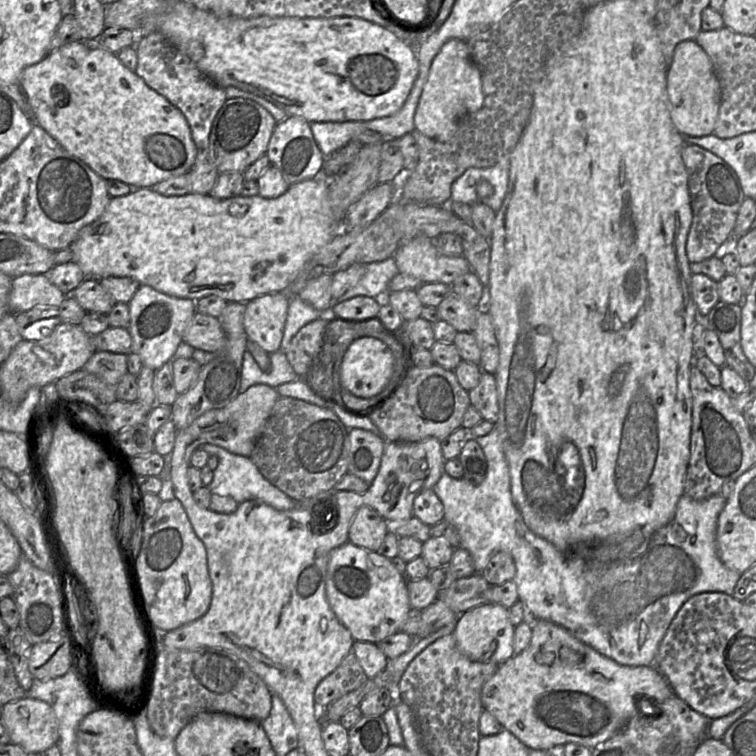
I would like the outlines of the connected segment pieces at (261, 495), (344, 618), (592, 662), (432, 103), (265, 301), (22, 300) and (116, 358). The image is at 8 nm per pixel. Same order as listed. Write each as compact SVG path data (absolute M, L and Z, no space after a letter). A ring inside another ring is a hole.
M213 444L201 445L198 449L202 449L209 455L215 455L218 458L218 466L214 470L213 480L207 486L212 494L228 495L238 504L246 500L257 500L281 511L291 510L297 506L296 501L271 484L261 474L257 466L249 457L233 454L224 448Z
M348 541L330 552L326 598L354 641L377 643L400 631L407 618L411 609L407 581L406 575L398 572L391 559Z
M532 620L532 637L528 646L519 654L512 656L510 659L499 665L497 671L493 676L487 680L481 690L481 702L483 710L490 712L502 725L503 729L510 731L515 737L517 737L523 744L529 747L531 750L544 750L556 753L555 746L564 746L568 743L577 743L593 749L597 745L610 739L616 733L620 732L625 724L638 713L644 715L652 715L647 713L642 704L638 708L638 702L644 702L647 700L653 700L654 702L662 702L668 698L674 696L675 693L668 683L667 679L655 666L637 666L629 667L623 666L615 662L614 660L602 655L594 648L582 643L575 638L567 629L555 624L548 620ZM566 647L567 659L562 659L559 655L561 648ZM554 653L555 659L551 664L542 663L542 654Z
M453 38L442 46L432 61L414 115L415 129L440 142L450 140L456 132L459 120L478 111L483 105L481 72L470 56L466 41Z
M277 292L246 303L243 325L247 337L267 353L280 350L290 300L285 293Z
M23 274L12 278L8 297L10 313L17 314L34 306L59 307L65 294L45 274Z
M96 351L82 368L116 387L128 372L127 355L106 351Z

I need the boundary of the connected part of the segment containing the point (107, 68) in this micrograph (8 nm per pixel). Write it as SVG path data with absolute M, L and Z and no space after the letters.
M74 41L62 45L57 49L50 50L40 62L28 66L23 70L19 80L19 86L25 93L33 109L36 123L53 137L62 148L82 160L105 180L115 179L122 181L131 187L131 191L134 188L152 188L155 184L169 177L185 174L200 157L200 152L192 140L191 131L183 113L165 97L150 88L135 72L130 71L124 66L116 54L94 42Z

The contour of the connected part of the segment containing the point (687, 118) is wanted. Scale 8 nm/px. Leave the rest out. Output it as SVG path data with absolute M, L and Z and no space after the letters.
M685 40L676 45L667 74L667 92L672 121L683 136L713 134L720 108L721 87L709 56L695 40Z

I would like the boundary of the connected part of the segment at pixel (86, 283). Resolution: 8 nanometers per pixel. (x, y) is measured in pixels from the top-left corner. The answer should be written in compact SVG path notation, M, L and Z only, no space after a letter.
M85 278L73 290L72 295L86 312L108 314L115 304L112 296L97 278Z

